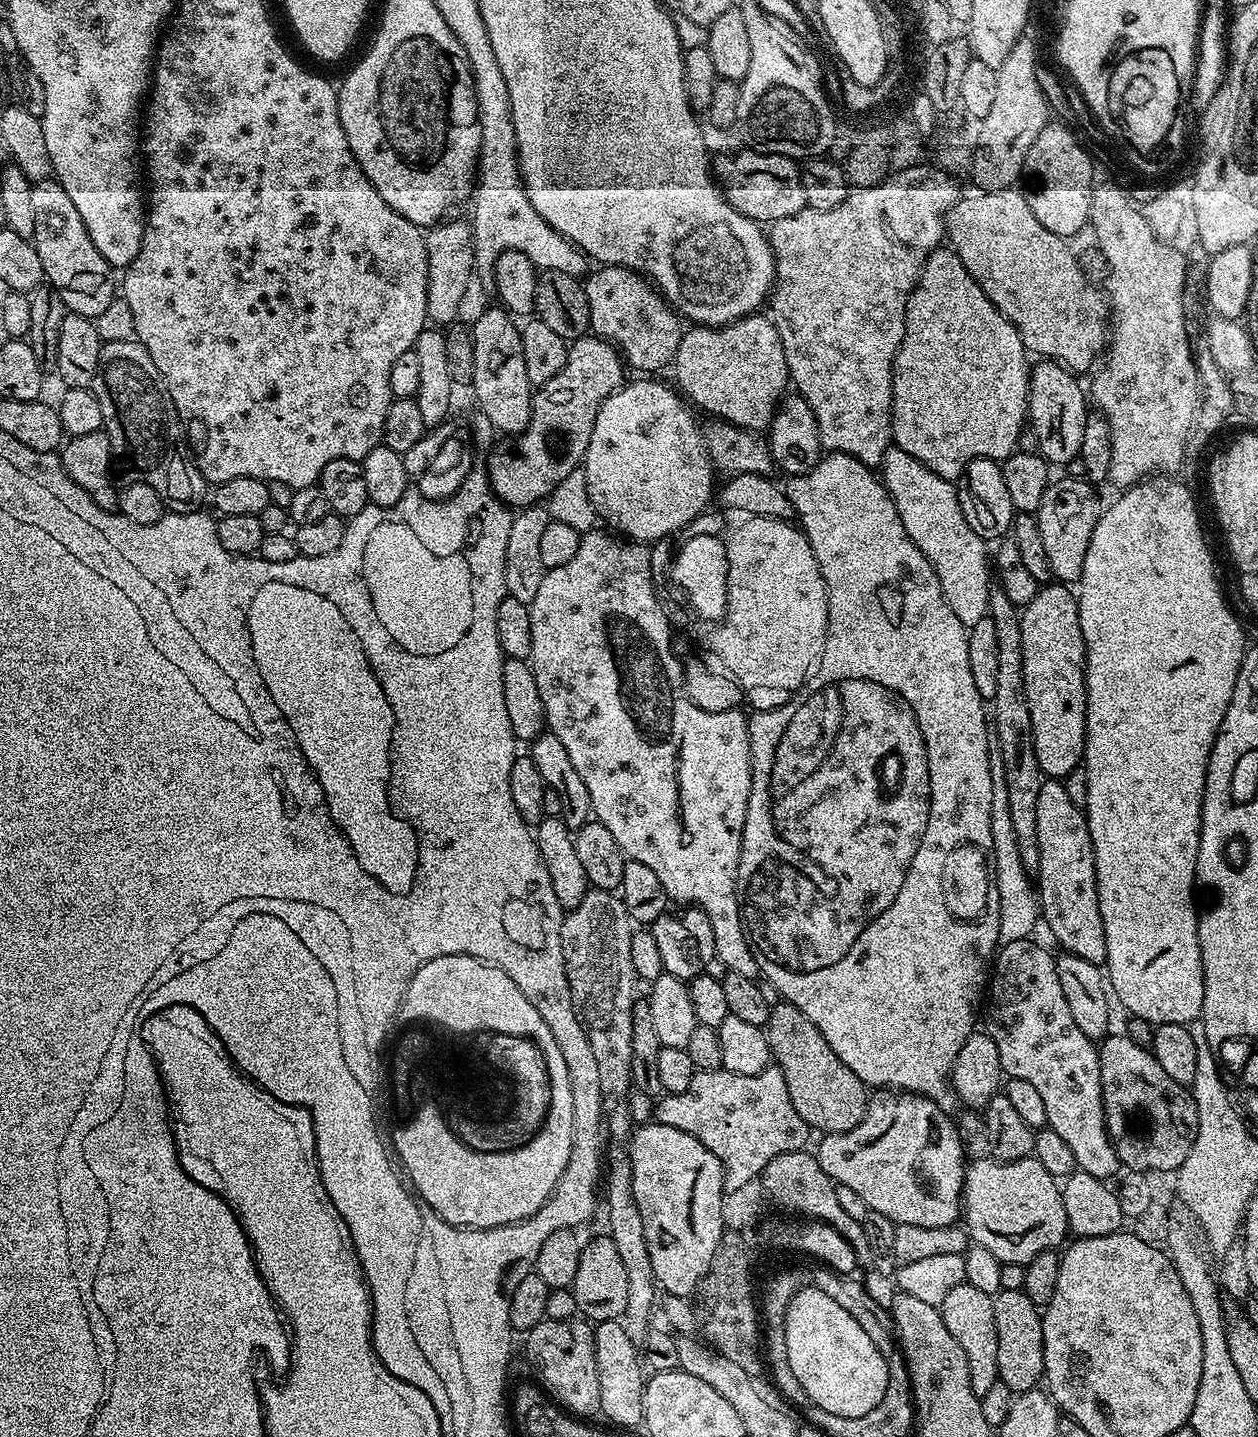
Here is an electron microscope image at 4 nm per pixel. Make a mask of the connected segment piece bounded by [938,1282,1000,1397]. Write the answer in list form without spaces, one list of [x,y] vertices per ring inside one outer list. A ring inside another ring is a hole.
[[[967,1282],[954,1286],[950,1294],[939,1304],[946,1330],[954,1334],[958,1346],[966,1353],[966,1366],[970,1366],[970,1386],[976,1396],[984,1396],[990,1386],[999,1380],[998,1374],[998,1326],[994,1326],[994,1302],[991,1296],[982,1294]]]

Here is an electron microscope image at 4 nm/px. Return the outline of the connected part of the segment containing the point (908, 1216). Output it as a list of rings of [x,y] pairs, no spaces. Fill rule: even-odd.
[[[880,1090],[869,1099],[866,1114],[854,1130],[828,1134],[814,1155],[833,1184],[850,1186],[873,1212],[890,1218],[895,1225],[951,1227],[962,1216],[964,1198],[964,1144],[956,1124],[939,1108],[935,1099],[903,1090]]]

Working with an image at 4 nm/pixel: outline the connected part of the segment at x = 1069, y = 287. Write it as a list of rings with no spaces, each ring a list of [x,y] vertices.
[[[1019,187],[997,192],[977,191],[977,196],[961,195],[960,201],[948,211],[946,240],[958,254],[962,266],[978,282],[990,302],[1018,330],[1025,348],[1033,357],[1054,360],[1073,374],[1081,374],[1096,359],[1105,355],[1110,339],[1110,305],[1105,293],[1088,280],[1080,265],[1080,257],[1065,237],[1054,234],[1038,222],[1030,202]]]

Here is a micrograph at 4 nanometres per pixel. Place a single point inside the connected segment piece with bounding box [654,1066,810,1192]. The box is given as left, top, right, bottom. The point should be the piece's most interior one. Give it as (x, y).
(744, 1120)

